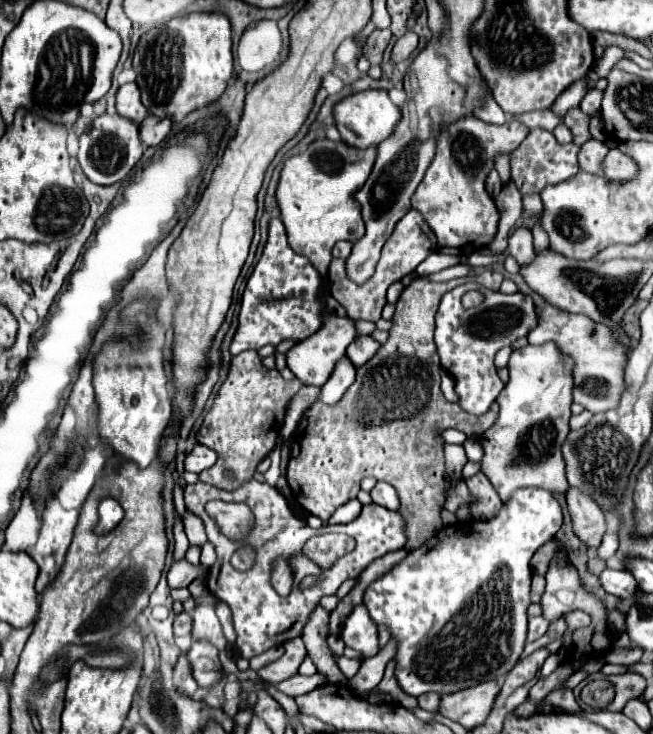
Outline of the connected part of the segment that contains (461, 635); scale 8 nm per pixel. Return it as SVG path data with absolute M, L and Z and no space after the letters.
M516 489L512 493L512 497L502 505L502 509L498 511L496 517L488 519L488 521L470 521L466 525L450 525L450 527L444 527L438 531L438 535L432 537L432 541L426 541L426 545L420 545L418 549L410 551L398 565L394 565L388 573L384 573L380 579L372 581L368 585L368 589L364 591L364 605L372 617L372 621L376 625L384 625L388 631L390 631L390 637L396 641L398 649L396 649L396 655L394 655L394 661L396 661L396 669L394 669L394 677L400 685L400 689L408 695L422 695L422 693L428 693L428 691L434 691L434 693L440 693L440 695L446 695L446 693L454 693L454 691L460 691L460 689L466 689L466 687L472 687L472 685L478 685L478 683L484 683L484 681L490 681L490 679L496 679L500 681L520 659L520 653L524 649L524 639L526 639L526 609L530 605L530 577L532 577L532 571L530 571L530 559L532 555L536 553L536 549L540 545L544 545L546 541L554 539L554 535L558 533L562 525L562 507L558 503L558 499L546 491L546 489Z

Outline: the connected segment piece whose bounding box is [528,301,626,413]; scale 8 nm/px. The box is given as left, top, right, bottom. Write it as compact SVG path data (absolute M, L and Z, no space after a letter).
M544 301L542 307L536 307L538 311L538 325L528 333L530 345L542 345L548 341L554 341L558 349L572 359L572 379L574 379L574 403L580 403L584 409L592 413L602 413L608 409L614 409L620 401L622 385L624 385L624 365L626 365L626 353L624 349L614 343L610 337L610 331L594 323L592 319L584 315L570 315L566 311L560 311L558 307Z

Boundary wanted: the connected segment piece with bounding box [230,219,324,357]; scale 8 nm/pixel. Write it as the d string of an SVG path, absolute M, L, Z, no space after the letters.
M270 219L268 241L260 261L256 263L240 303L238 327L230 343L230 355L246 349L258 351L264 345L278 345L282 341L304 341L324 325L324 305L320 301L320 275L312 263L294 253L286 239L286 229L280 219Z

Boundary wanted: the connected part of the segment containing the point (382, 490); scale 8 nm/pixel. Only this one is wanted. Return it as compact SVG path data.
M378 481L376 487L370 491L370 495L372 495L372 501L374 503L378 503L378 505L382 505L386 509L396 511L400 507L400 499L398 499L396 489L392 485L384 483L384 481Z

